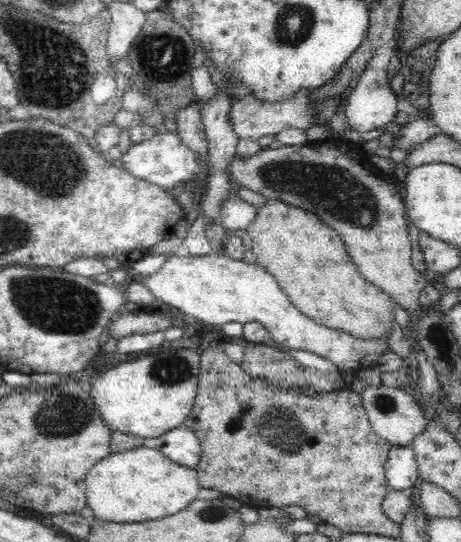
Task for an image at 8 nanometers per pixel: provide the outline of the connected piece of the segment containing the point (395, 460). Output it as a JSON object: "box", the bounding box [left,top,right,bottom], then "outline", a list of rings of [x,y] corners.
{"box":[384,445,418,491],"outline":[[[392,445],[384,465],[387,486],[393,491],[414,491],[418,485],[417,462],[412,445]]]}

